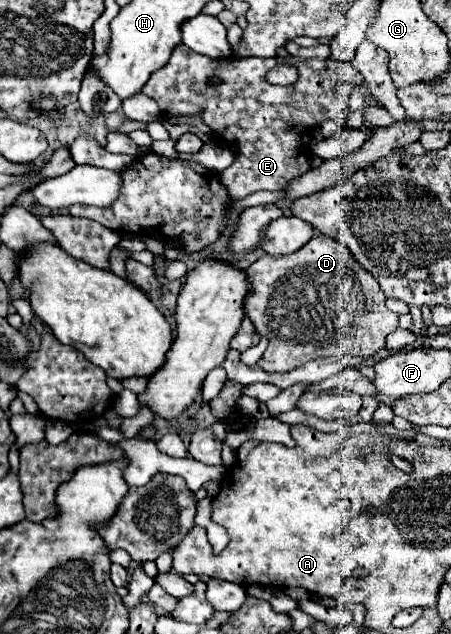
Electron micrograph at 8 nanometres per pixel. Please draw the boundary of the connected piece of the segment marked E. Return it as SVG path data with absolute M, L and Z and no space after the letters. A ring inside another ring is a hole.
M178 45L168 61L166 67L158 69L154 77L144 85L144 93L152 97L158 107L162 109L164 115L196 115L200 113L206 125L226 143L234 147L236 161L220 173L222 183L226 185L232 201L244 199L256 191L280 191L286 189L286 185L298 177L302 177L308 169L308 157L310 149L302 145L302 133L308 133L318 127L326 119L334 119L338 125L346 123L344 115L344 103L342 99L334 93L334 85L338 81L350 81L354 83L362 93L364 89L360 87L362 77L358 77L358 71L350 63L334 61L334 59L298 59L298 57L270 57L270 59L238 59L238 57L228 57L226 61L214 61L210 57L202 57L194 51L190 51L186 45ZM276 65L294 65L300 71L300 77L294 85L280 87L280 85L270 85L264 75L276 67ZM210 77L220 77L222 83L216 87L206 85Z

